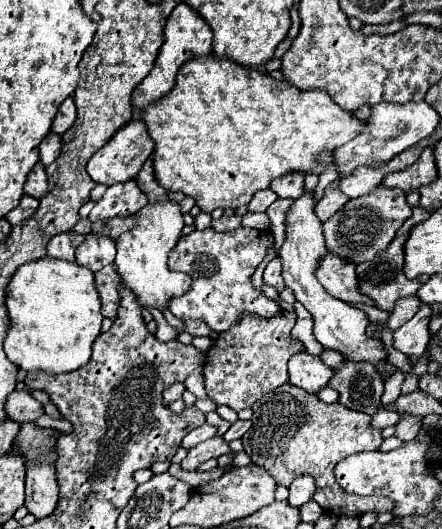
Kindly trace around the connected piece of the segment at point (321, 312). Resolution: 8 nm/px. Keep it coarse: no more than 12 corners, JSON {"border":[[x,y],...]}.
{"border":[[304,192],[288,212],[282,276],[316,340],[378,366],[368,316],[316,280],[322,222]]}

